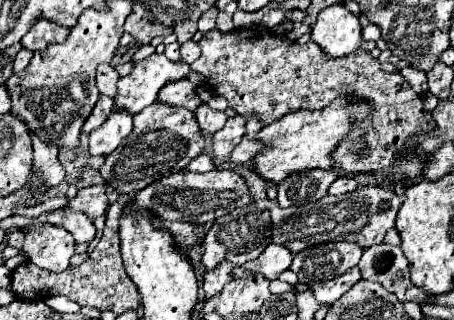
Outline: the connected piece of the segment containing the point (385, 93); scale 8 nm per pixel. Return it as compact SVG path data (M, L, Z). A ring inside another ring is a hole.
M264 25L234 29L230 33L214 29L208 31L198 45L202 53L190 65L192 71L202 73L212 91L226 97L228 105L236 113L250 115L254 111L264 125L290 111L324 109L332 99L346 93L356 93L372 101L372 119L350 131L350 135L332 153L334 167L344 173L368 173L374 169L390 173L395 152L416 148L418 137L424 131L434 129L430 113L422 111L420 95L410 89L398 71L382 71L380 61L374 59L370 51L358 49L334 59L328 57L314 41L298 45Z

